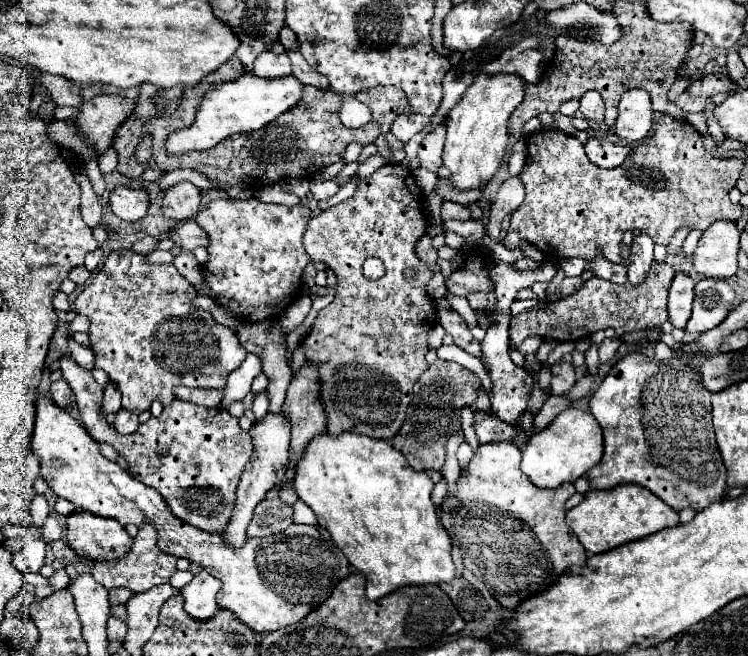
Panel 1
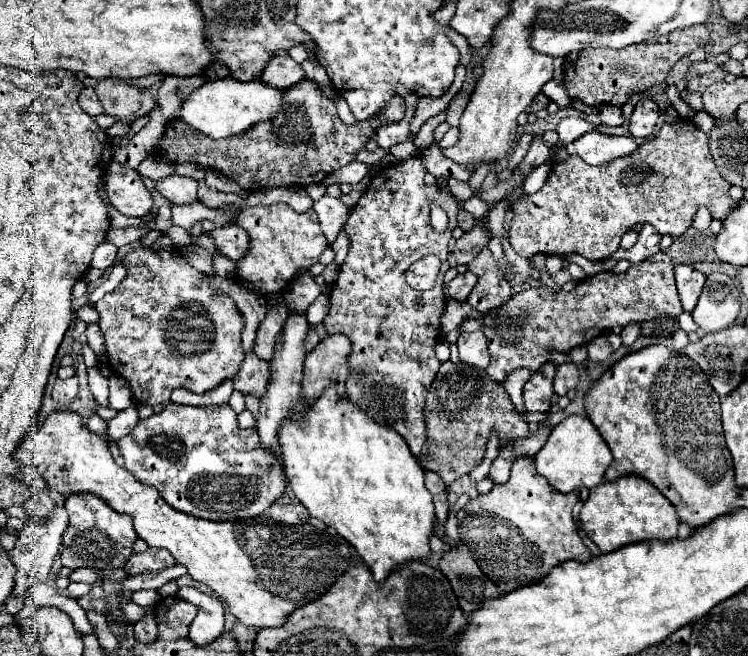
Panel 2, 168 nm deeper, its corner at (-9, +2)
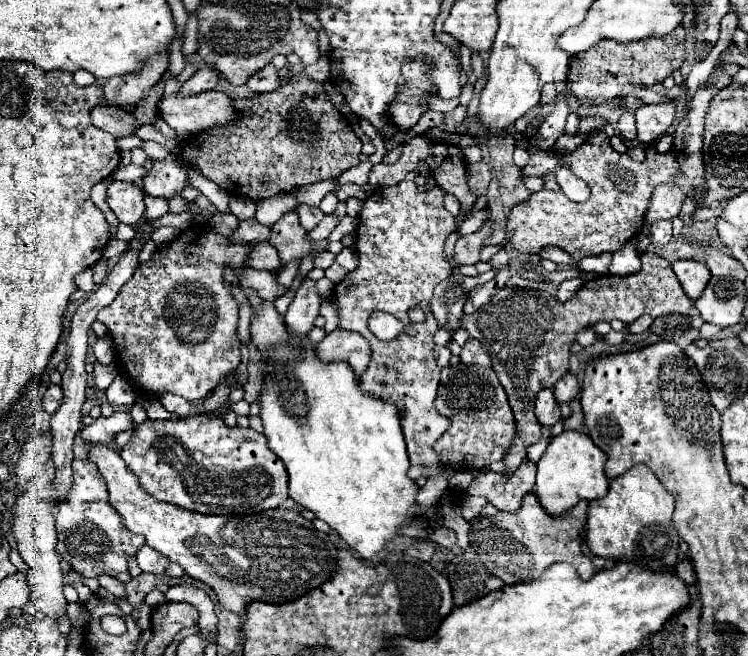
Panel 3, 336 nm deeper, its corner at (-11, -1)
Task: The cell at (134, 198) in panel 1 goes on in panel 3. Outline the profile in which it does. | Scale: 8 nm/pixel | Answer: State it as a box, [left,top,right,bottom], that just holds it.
[107,180,145,226]

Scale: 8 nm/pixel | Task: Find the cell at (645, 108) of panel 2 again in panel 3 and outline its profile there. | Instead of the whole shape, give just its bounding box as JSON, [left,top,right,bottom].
[635,102,675,144]

